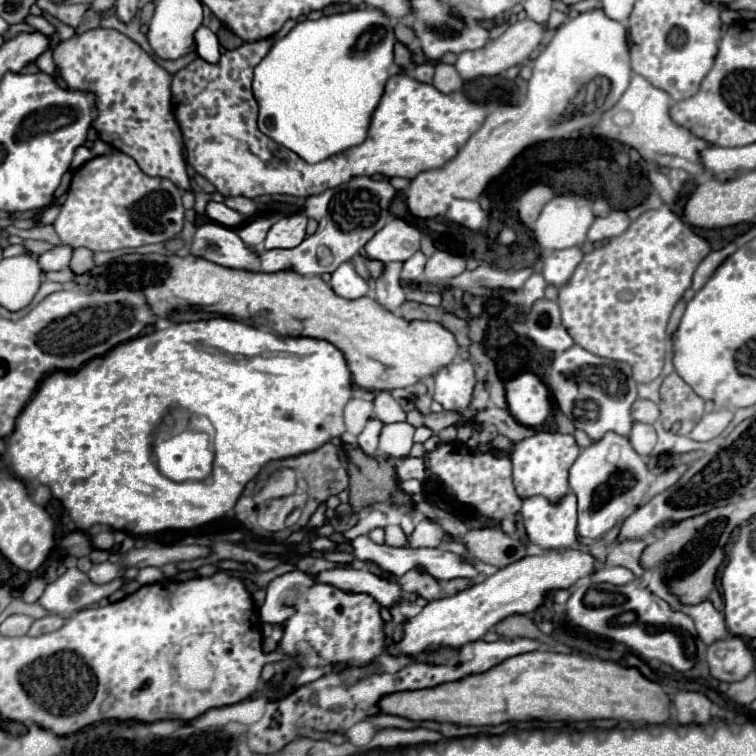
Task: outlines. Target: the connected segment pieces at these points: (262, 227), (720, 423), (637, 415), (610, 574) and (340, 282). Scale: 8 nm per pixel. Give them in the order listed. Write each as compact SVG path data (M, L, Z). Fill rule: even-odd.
M259 217L259 219L253 219L249 221L247 225L239 227L237 229L237 235L249 245L249 247L263 247L263 241L265 241L265 235L269 233L269 227L273 225L273 221L269 217Z
M729 409L707 413L697 423L697 427L691 431L689 437L695 441L711 441L723 433L723 429L731 423L731 419L733 419L733 411L729 411Z
M637 399L631 407L631 415L639 423L655 423L657 417L659 417L659 407L653 401Z
M599 567L593 575L591 575L593 581L605 581L605 583L613 583L613 585L625 585L629 581L635 579L635 575L625 569L625 567Z
M343 263L333 271L331 287L343 299L359 299L369 293L367 281L357 275L357 271L353 269L351 263Z

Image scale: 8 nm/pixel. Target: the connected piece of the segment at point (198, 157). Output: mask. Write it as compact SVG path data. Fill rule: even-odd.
M273 35L263 41L243 43L239 49L225 51L215 65L197 57L173 75L171 107L183 133L187 163L209 179L223 197L243 195L257 199L273 193L311 197L361 175L413 179L421 171L439 169L453 159L485 121L485 105L475 105L461 93L443 95L433 85L397 73L385 85L367 139L353 149L309 165L297 153L273 143L257 127L257 101L253 101L251 89L253 69L273 43Z

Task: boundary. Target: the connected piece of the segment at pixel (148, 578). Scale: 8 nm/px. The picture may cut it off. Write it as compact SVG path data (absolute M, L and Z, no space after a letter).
M145 567L145 569L139 571L139 577L137 577L137 581L139 581L141 585L157 583L157 581L161 581L161 579L163 579L163 573L161 573L161 569L157 569L157 567Z

